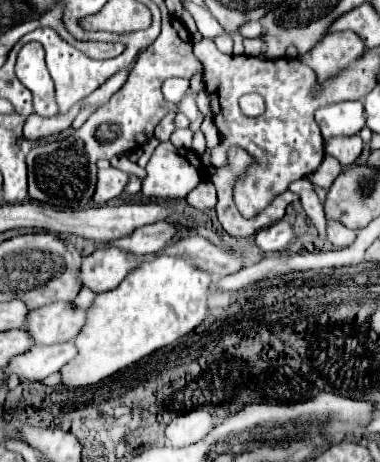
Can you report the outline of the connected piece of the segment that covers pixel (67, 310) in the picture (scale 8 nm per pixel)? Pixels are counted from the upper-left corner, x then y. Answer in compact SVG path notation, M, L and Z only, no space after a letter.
M55 302L29 312L25 330L35 344L57 344L73 340L81 322L85 322L85 310L73 308L73 304Z

